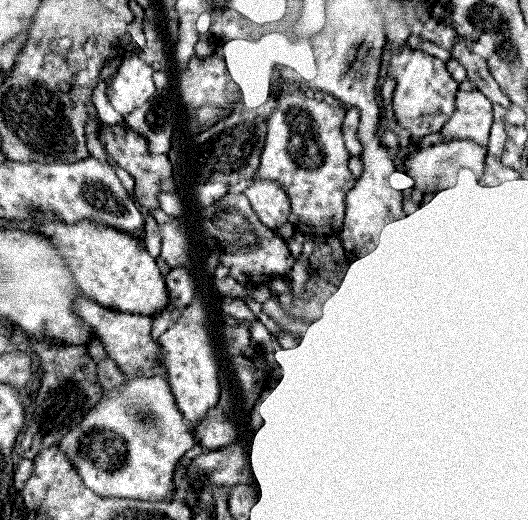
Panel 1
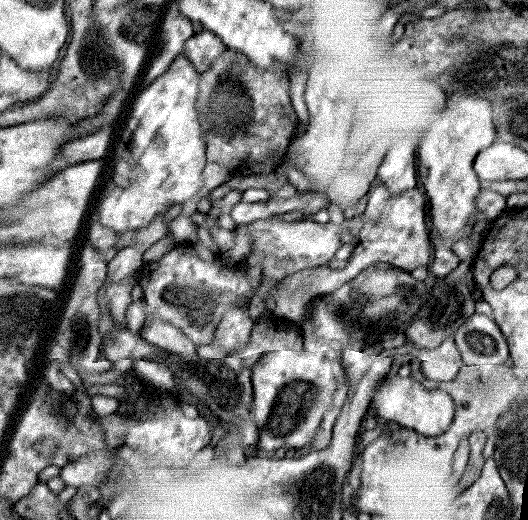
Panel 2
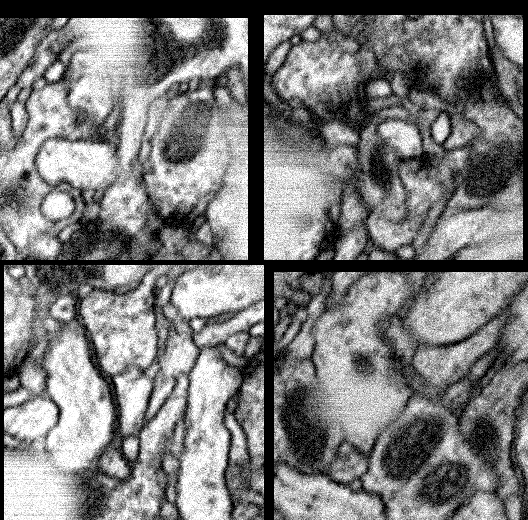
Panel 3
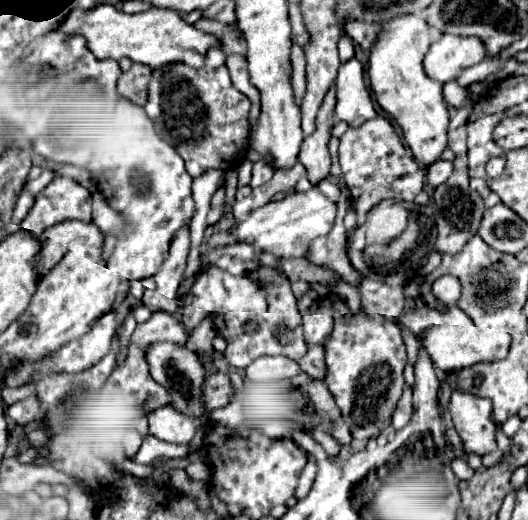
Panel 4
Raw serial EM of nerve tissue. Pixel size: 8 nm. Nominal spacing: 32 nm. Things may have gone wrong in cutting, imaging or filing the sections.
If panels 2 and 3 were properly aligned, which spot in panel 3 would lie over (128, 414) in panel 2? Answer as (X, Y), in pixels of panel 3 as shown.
(354, 85)

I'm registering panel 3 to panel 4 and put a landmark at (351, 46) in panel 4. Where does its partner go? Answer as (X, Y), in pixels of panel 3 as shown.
(124, 450)

